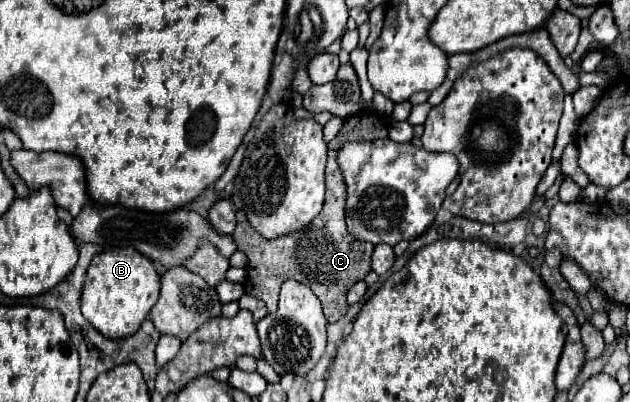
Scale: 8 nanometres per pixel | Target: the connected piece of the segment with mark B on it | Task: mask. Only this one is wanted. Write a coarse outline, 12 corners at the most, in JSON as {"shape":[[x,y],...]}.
{"shape":[[92,258],[82,314],[106,338],[134,334],[160,294],[150,258]]}

